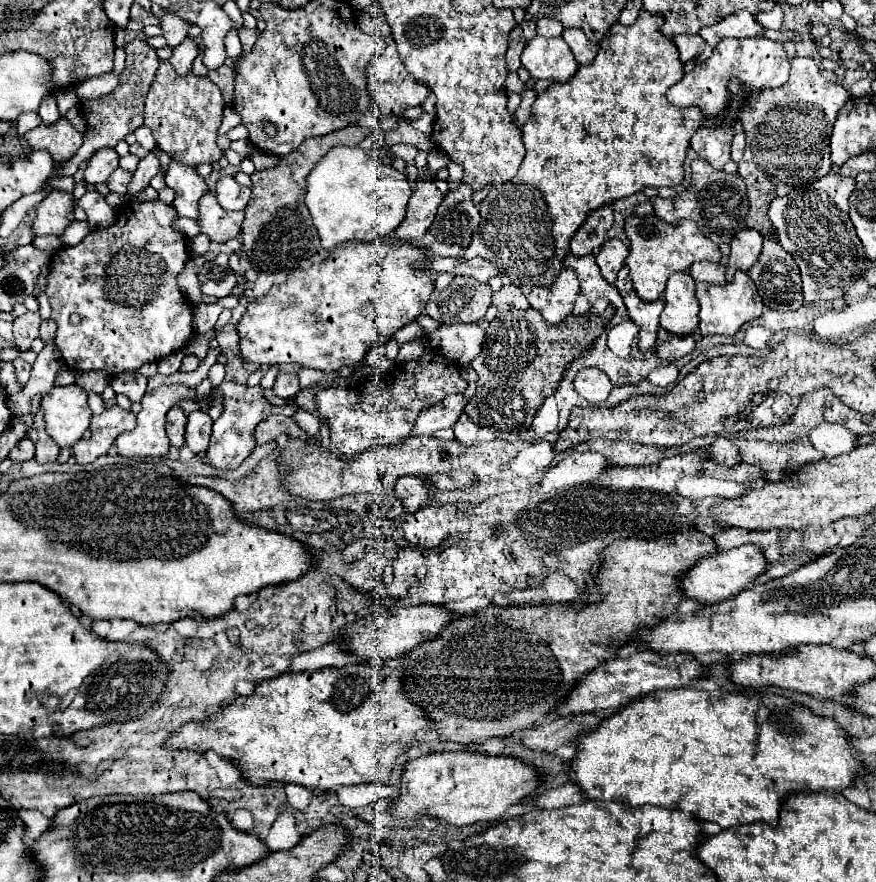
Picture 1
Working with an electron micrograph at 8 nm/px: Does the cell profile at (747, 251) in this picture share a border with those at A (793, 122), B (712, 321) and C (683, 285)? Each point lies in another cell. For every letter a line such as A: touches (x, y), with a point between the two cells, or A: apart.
A: touches (757, 231)
B: touches (735, 272)
C: apart

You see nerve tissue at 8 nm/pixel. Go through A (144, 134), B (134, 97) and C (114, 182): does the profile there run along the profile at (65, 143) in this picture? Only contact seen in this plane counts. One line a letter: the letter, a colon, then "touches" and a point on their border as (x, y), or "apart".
A: apart
B: touches (74, 153)
C: apart

